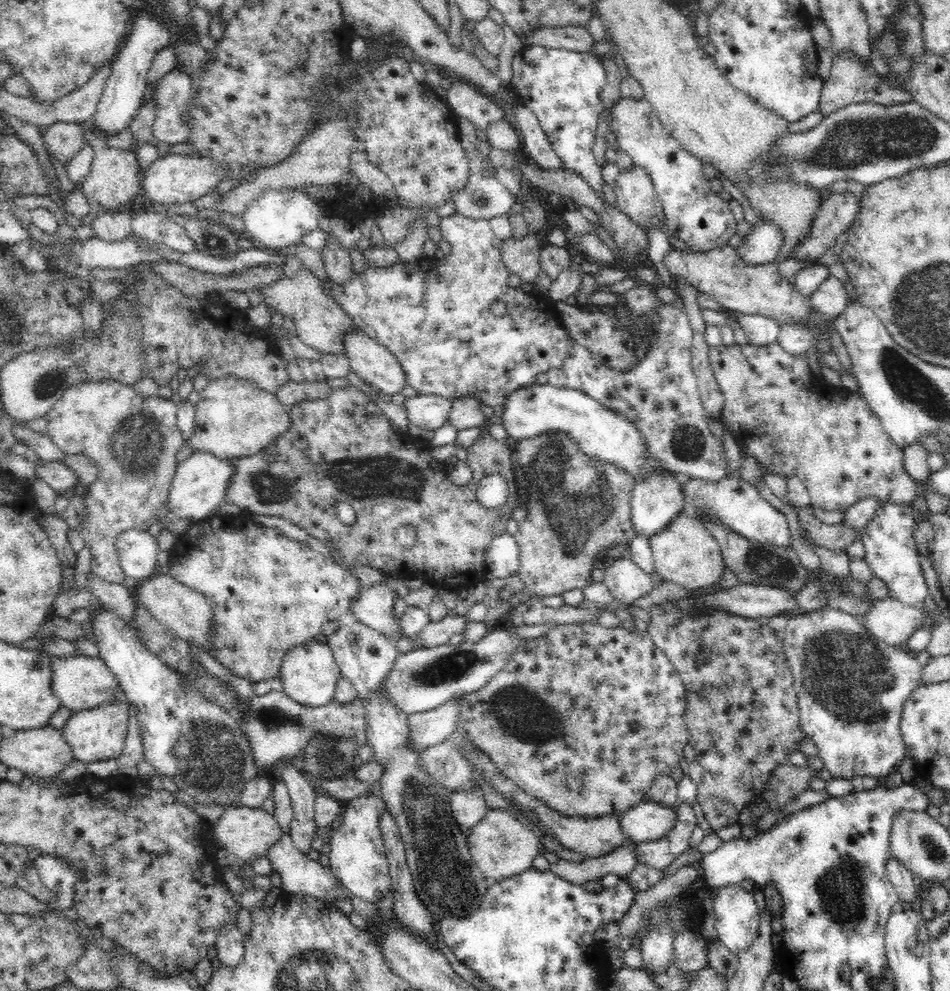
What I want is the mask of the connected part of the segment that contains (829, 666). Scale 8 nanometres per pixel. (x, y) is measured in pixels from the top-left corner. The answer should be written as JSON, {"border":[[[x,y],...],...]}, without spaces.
{"border":[[[824,607],[814,612],[803,614],[788,615],[787,625],[784,631],[783,647],[790,671],[793,675],[793,688],[797,694],[797,708],[799,715],[799,727],[801,732],[807,736],[808,740],[812,740],[818,746],[818,758],[824,762],[826,770],[830,772],[833,778],[854,778],[854,776],[872,776],[881,780],[886,778],[886,774],[896,771],[896,764],[901,762],[906,756],[906,747],[902,740],[902,732],[900,732],[900,716],[902,716],[904,702],[908,696],[912,694],[920,685],[922,685],[922,674],[925,666],[919,662],[916,653],[909,652],[908,648],[901,645],[889,645],[878,637],[870,634],[870,630],[864,628],[861,617],[854,616],[839,610]]]}

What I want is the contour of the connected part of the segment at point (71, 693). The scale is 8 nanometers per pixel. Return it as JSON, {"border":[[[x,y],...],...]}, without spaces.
{"border":[[[68,656],[57,659],[53,665],[52,691],[62,701],[62,705],[72,711],[84,711],[112,703],[112,698],[123,694],[116,677],[108,669],[104,660],[86,656]]]}

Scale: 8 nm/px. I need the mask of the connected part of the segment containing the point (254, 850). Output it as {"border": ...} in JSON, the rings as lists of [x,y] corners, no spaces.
{"border":[[[246,806],[225,808],[216,824],[211,827],[215,833],[216,840],[220,840],[220,848],[235,854],[236,857],[246,863],[246,866],[248,860],[258,858],[258,856],[266,856],[268,850],[271,850],[278,843],[280,836],[283,834],[283,830],[273,814],[269,814],[261,808]]]}

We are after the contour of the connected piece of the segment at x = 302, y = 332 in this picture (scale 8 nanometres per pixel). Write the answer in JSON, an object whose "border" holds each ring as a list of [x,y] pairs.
{"border":[[[303,264],[296,274],[276,280],[274,284],[270,284],[270,286],[262,286],[262,288],[258,288],[258,290],[263,297],[262,303],[266,304],[269,312],[273,309],[281,312],[284,317],[293,319],[297,326],[297,329],[294,330],[296,335],[298,335],[306,345],[315,348],[317,351],[323,352],[324,354],[344,355],[343,337],[347,335],[352,328],[359,328],[357,327],[357,324],[353,323],[352,317],[349,316],[333,298],[330,298],[325,294],[321,288],[320,280],[318,280],[317,277]]]}

